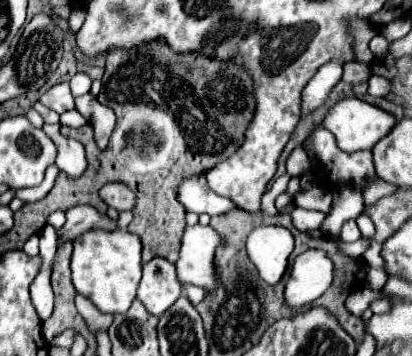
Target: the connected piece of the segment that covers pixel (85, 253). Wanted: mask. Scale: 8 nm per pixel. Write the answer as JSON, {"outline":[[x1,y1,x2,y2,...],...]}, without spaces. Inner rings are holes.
{"outline":[[92,229,74,239,72,251,72,283,78,293,88,297,102,313,126,313,136,297,142,275,140,239,124,229,102,231]]}

